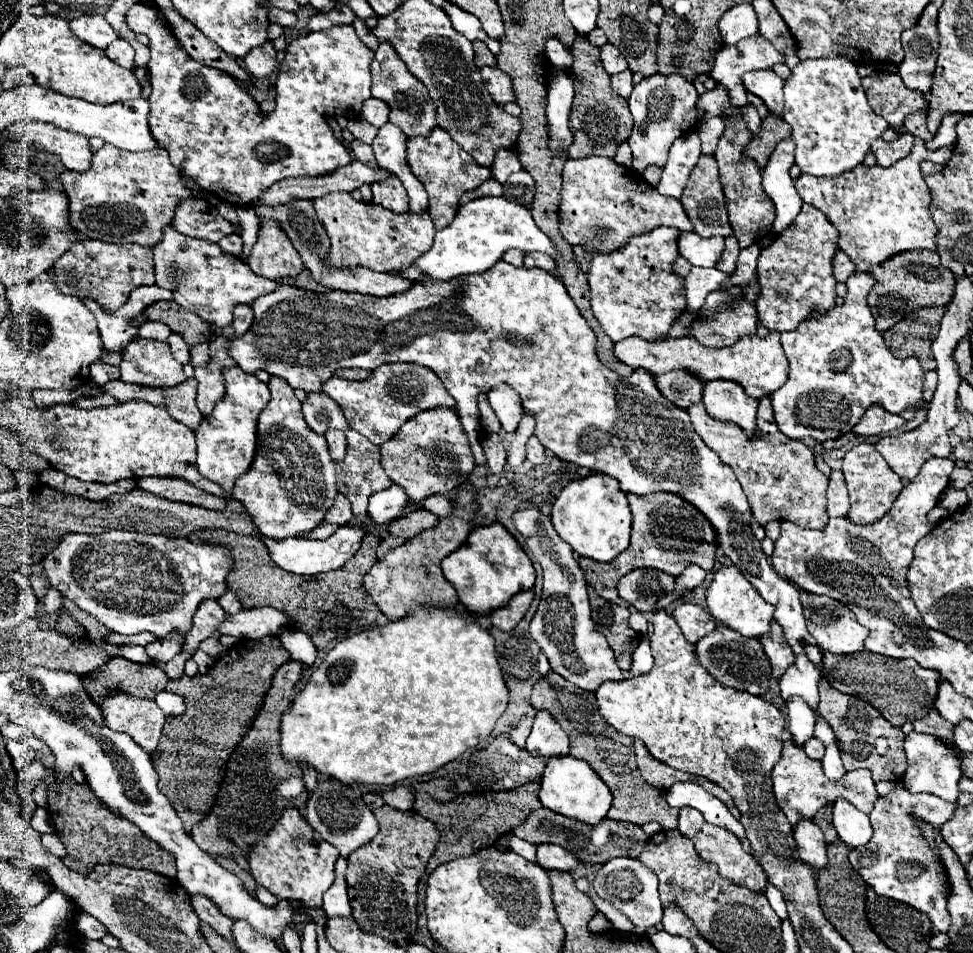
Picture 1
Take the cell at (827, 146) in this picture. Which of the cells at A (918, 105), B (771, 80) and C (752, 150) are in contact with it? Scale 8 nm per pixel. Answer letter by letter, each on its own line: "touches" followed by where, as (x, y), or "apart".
A: touches (871, 105)
B: touches (783, 98)
C: touches (788, 125)

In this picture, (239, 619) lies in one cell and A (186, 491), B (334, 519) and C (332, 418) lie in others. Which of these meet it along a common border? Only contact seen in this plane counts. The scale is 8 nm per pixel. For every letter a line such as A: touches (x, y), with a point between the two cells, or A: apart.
A: apart
B: apart
C: apart

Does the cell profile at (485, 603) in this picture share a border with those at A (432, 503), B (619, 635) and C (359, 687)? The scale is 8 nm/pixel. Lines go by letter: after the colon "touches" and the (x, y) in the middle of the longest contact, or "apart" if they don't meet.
A: apart
B: apart
C: touches (471, 613)

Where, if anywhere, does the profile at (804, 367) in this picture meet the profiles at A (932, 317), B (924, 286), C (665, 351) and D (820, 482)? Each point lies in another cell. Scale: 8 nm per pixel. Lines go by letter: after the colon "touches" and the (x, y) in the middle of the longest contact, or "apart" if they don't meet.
A: touches (899, 357)
B: touches (869, 305)
C: touches (787, 362)
D: touches (777, 425)

